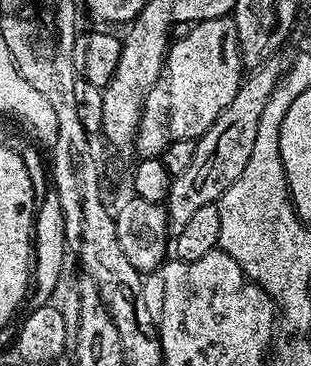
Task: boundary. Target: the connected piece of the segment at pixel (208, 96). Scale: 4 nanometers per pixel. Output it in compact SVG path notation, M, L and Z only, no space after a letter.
M233 17L213 18L196 22L190 26L188 36L171 41L168 46L166 61L162 64L162 74L156 80L152 92L142 105L142 115L138 125L138 135L134 137L134 146L142 158L157 158L168 144L176 144L176 140L197 140L232 104L232 96L236 96L238 87L244 79L242 53L240 52L240 36Z

